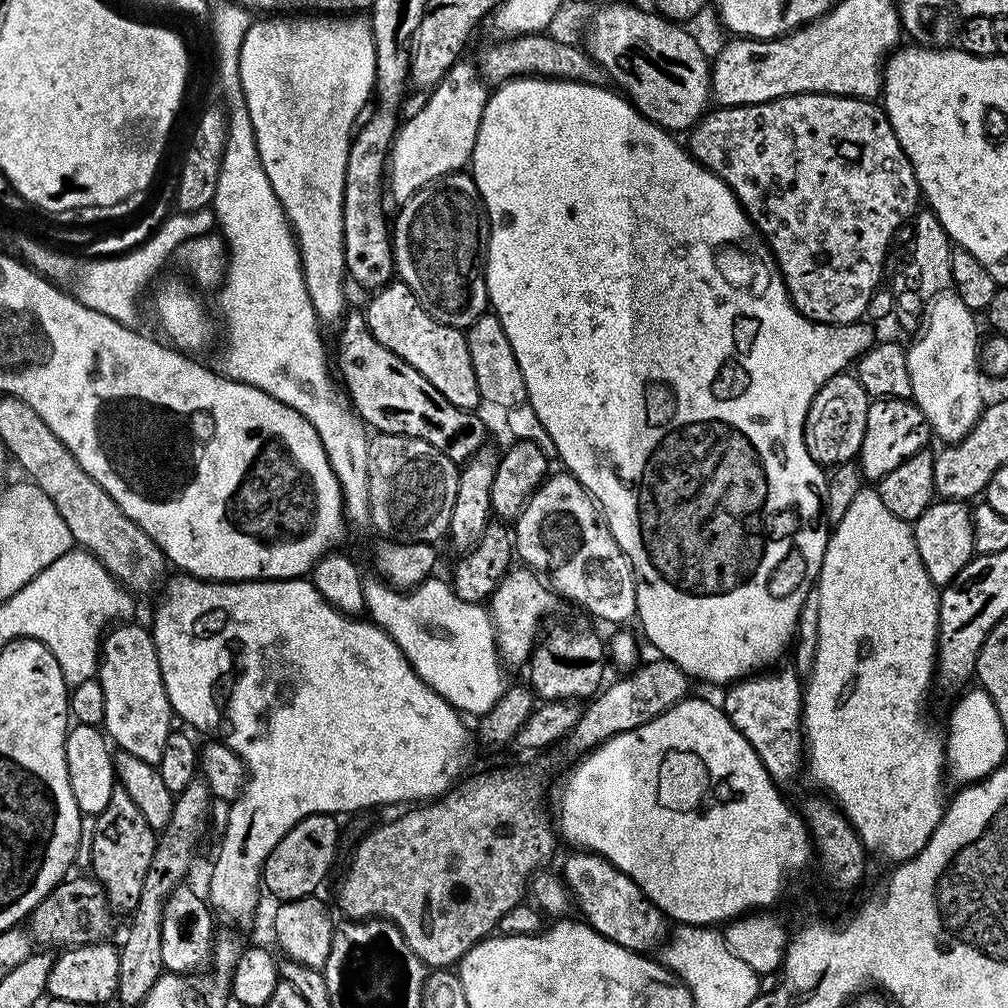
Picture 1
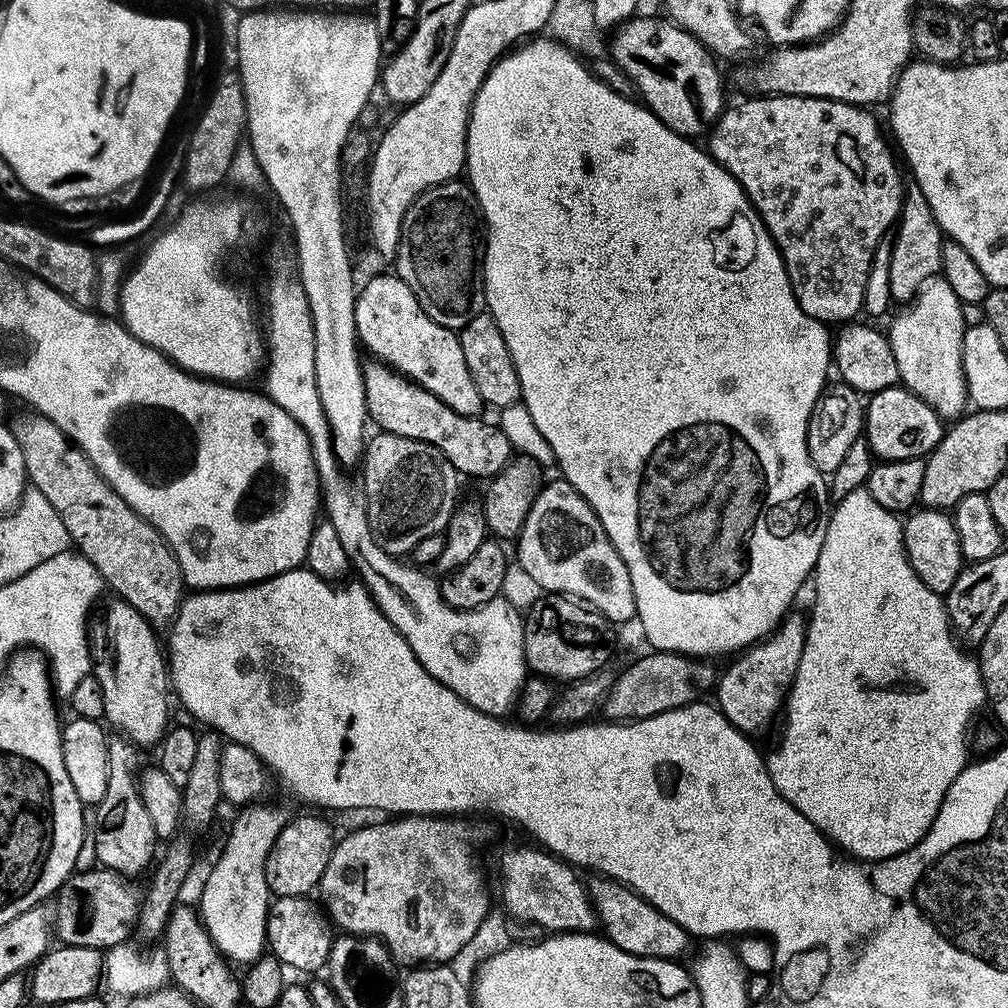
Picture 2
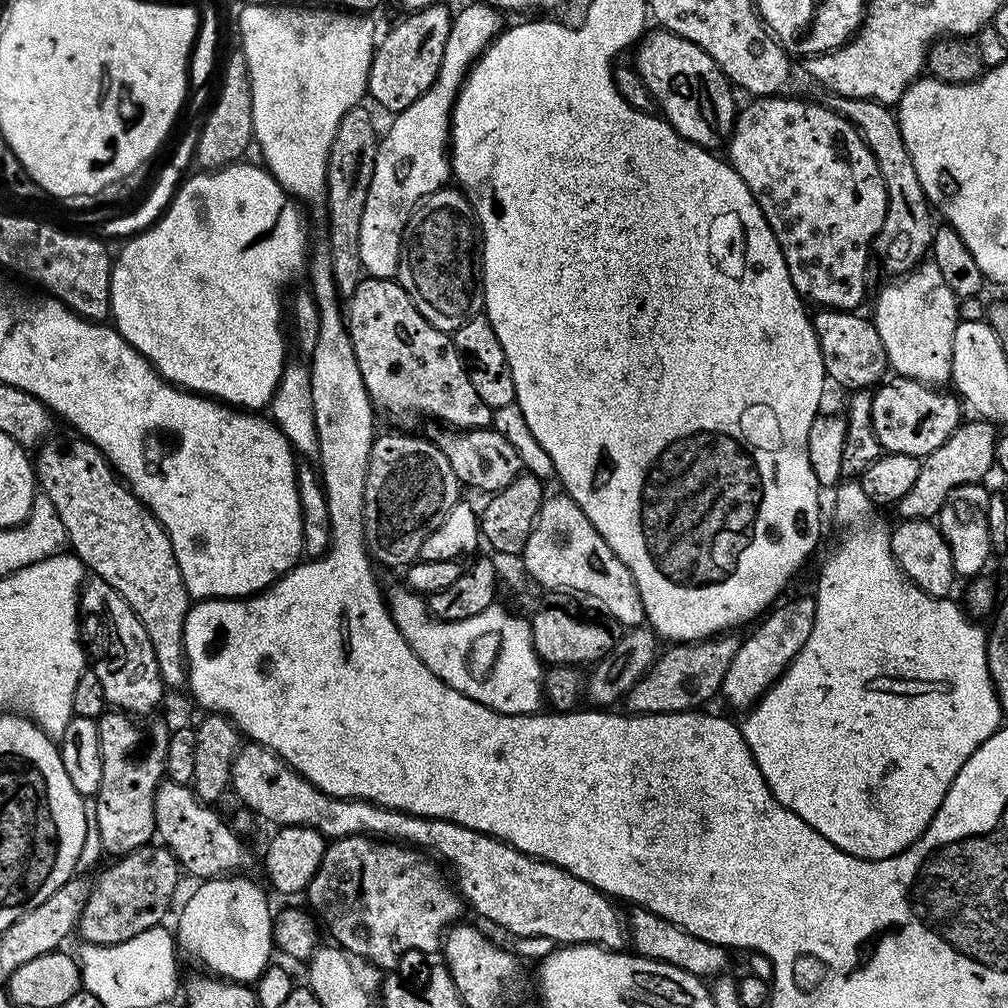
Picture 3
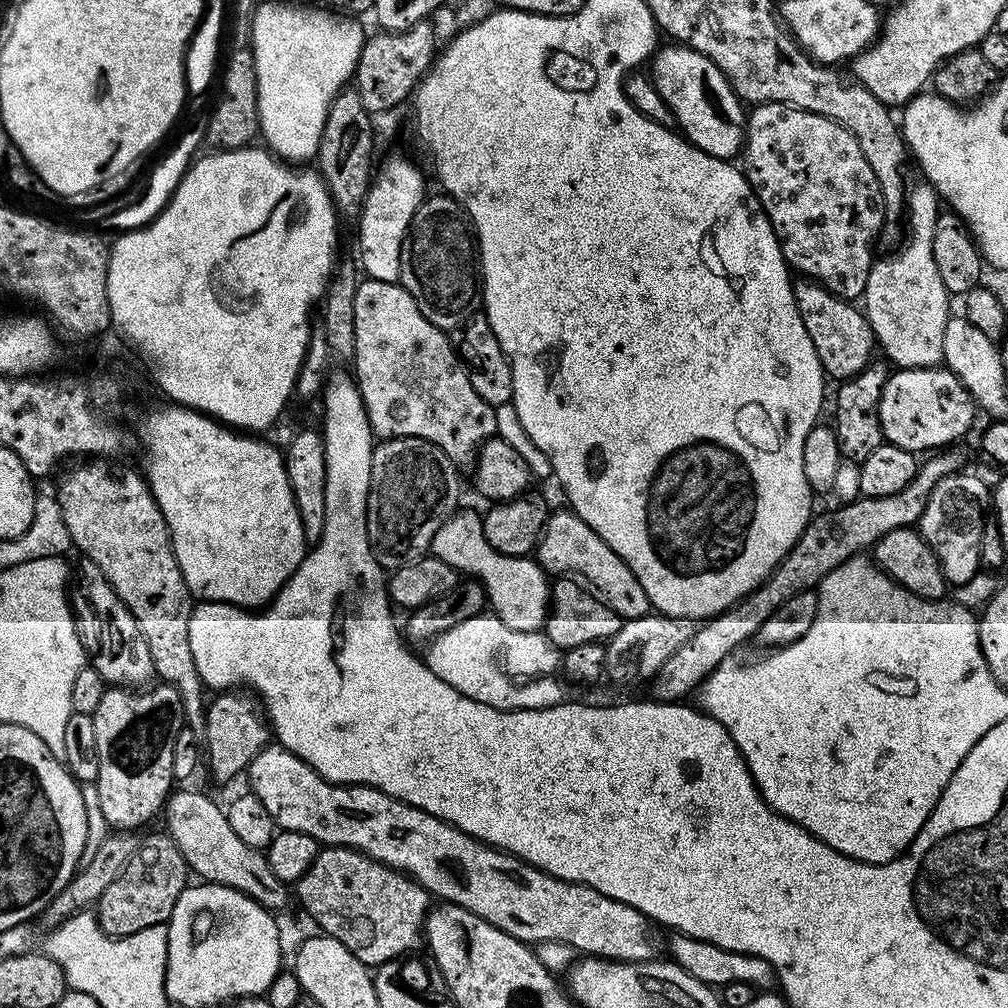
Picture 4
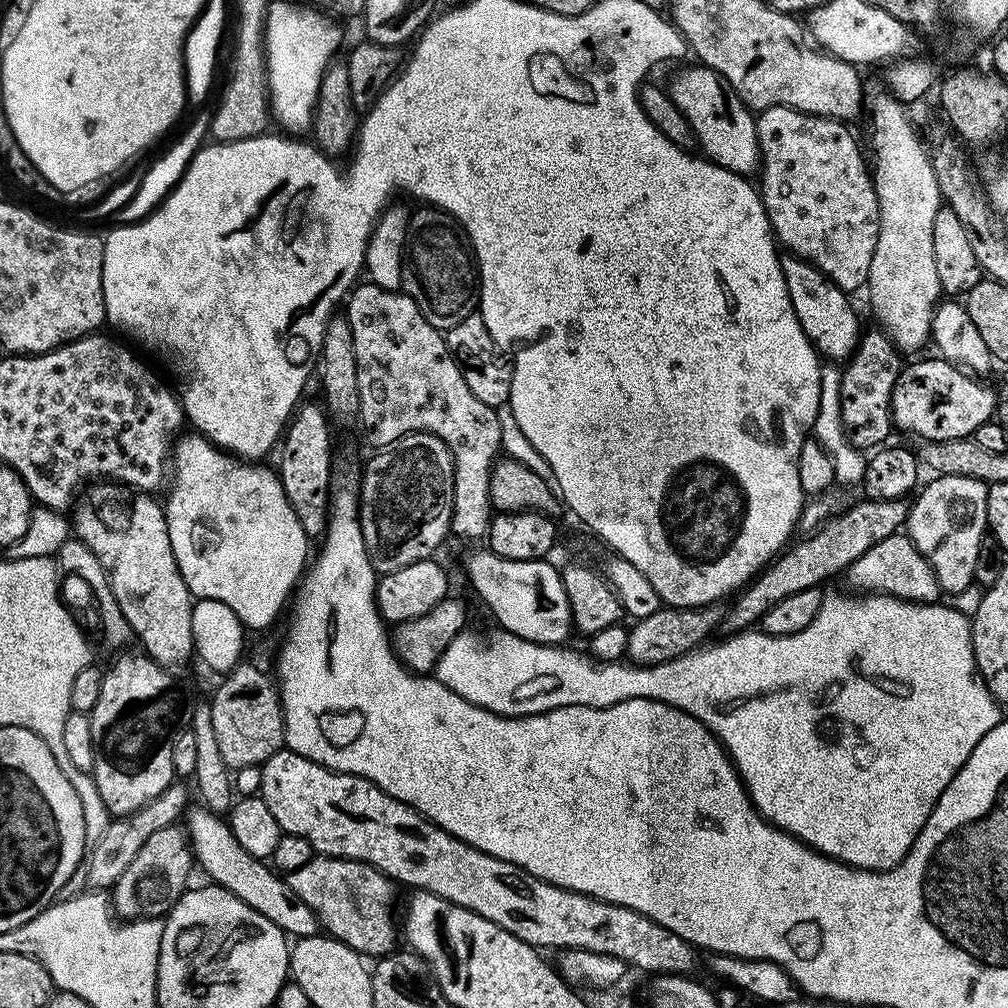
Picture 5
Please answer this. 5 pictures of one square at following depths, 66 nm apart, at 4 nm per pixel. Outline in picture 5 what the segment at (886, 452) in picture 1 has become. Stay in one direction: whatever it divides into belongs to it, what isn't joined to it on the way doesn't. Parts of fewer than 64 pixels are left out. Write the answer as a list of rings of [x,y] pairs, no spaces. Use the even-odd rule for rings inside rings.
[[[943,358],[936,360],[916,360],[913,364],[905,363],[894,386],[892,396],[892,423],[897,429],[917,436],[917,441],[930,440],[967,440],[988,420],[996,415],[998,392],[990,385],[980,385],[979,379],[973,378],[963,367]]]

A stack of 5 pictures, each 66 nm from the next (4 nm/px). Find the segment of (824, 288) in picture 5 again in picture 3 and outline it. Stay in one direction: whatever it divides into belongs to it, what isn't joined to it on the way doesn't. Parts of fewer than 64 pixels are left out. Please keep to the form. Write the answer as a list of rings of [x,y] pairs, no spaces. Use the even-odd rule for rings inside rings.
[[[820,308],[817,313],[812,316],[812,325],[818,338],[825,377],[847,390],[868,390],[879,385],[890,365],[875,323],[869,317],[867,320],[864,316],[856,316],[860,314],[855,311],[838,312],[834,308]]]

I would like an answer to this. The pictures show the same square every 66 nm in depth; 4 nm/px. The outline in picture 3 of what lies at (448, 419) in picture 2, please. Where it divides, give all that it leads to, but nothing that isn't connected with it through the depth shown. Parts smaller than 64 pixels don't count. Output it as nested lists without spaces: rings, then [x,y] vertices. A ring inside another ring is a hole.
[[[436,426],[430,436],[446,454],[446,458],[450,462],[450,470],[454,470],[457,481],[463,487],[465,484],[468,488],[477,488],[478,491],[484,492],[483,494],[500,492],[506,486],[510,486],[510,482],[514,482],[514,478],[518,478],[524,472],[524,463],[522,458],[518,458],[518,450],[514,450],[514,446],[510,446],[510,442],[506,442],[506,438],[502,438],[502,434],[498,434],[496,429],[491,426],[467,430],[445,430],[443,427]]]

